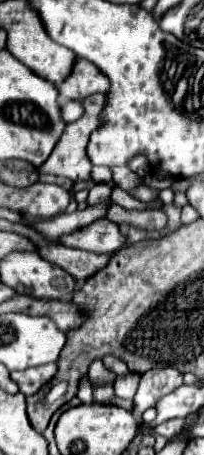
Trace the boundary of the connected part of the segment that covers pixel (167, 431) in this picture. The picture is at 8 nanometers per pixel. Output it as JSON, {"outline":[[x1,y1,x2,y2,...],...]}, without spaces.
{"outline":[[175,418,163,422,160,425,153,427,153,429,157,434,166,437,167,439,171,439,178,434,184,426,185,420,183,418]]}

